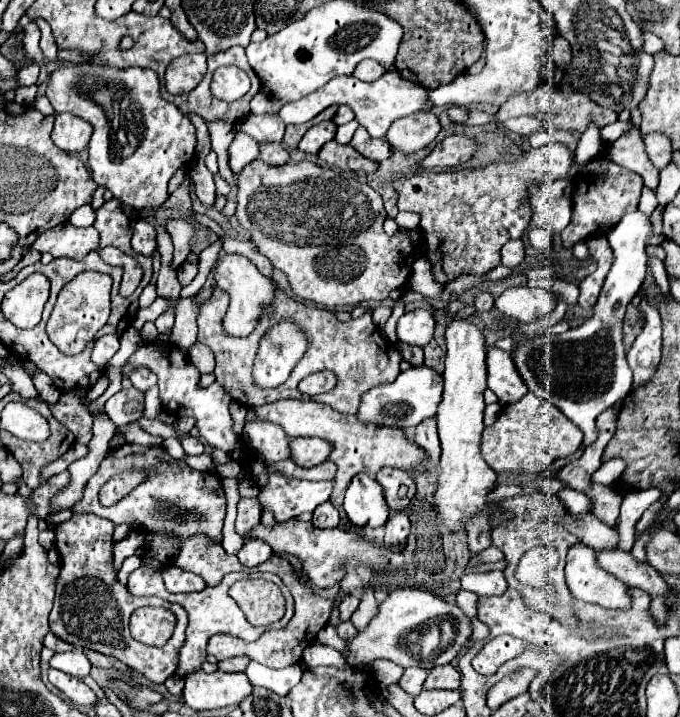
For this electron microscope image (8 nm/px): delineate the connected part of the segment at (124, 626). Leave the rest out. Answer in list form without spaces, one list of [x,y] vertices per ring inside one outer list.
[[[73,515],[69,521],[59,523],[55,527],[55,547],[57,547],[59,559],[61,559],[61,563],[59,563],[61,565],[61,575],[57,579],[55,605],[53,605],[53,611],[51,611],[51,617],[49,617],[51,631],[59,639],[63,639],[63,641],[67,641],[67,643],[71,643],[75,647],[93,649],[93,651],[99,651],[99,653],[103,653],[107,657],[115,657],[115,659],[123,661],[129,669],[145,675],[153,683],[165,683],[177,671],[175,661],[179,665],[179,649],[185,643],[187,611],[179,609],[177,603],[175,603],[175,607],[167,607],[169,611],[173,611],[177,615],[177,627],[175,627],[175,633],[173,633],[173,637],[169,639],[169,643],[165,647],[149,647],[149,645],[141,645],[139,641],[135,641],[129,635],[129,617],[131,617],[131,613],[137,607],[145,607],[145,605],[163,607],[165,599],[159,599],[159,597],[135,597],[135,595],[131,595],[127,591],[125,585],[119,583],[117,569],[113,567],[111,539],[113,539],[113,523],[107,521],[107,519],[101,519],[97,515]]]

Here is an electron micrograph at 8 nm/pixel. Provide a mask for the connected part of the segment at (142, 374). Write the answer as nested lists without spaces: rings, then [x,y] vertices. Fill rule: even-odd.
[[[135,367],[127,373],[127,379],[131,381],[131,385],[135,389],[141,389],[141,391],[147,391],[149,387],[153,387],[157,383],[155,379],[155,373],[151,373],[151,369],[147,367]]]

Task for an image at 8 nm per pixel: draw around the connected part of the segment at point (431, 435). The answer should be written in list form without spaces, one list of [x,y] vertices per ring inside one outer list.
[[[429,417],[425,421],[421,421],[417,425],[417,431],[415,431],[415,443],[421,443],[421,447],[427,451],[429,455],[429,461],[427,465],[431,469],[435,469],[435,465],[439,463],[439,455],[441,455],[441,445],[439,445],[439,437],[437,437],[437,423],[435,423],[435,417]]]

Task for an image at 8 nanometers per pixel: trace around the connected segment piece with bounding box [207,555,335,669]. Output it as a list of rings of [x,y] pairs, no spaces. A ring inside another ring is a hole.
[[[271,555],[267,561],[265,561],[265,571],[271,571],[271,573],[277,573],[283,583],[289,587],[291,595],[295,597],[295,617],[291,619],[289,627],[287,629],[279,629],[279,631],[267,631],[263,633],[257,641],[245,642],[241,639],[235,639],[231,635],[213,635],[209,639],[209,645],[207,645],[207,653],[209,655],[215,655],[217,659],[229,659],[233,657],[249,657],[251,661],[257,661],[257,663],[263,663],[267,667],[273,667],[273,669],[281,669],[281,667],[289,667],[289,665],[295,665],[299,663],[302,658],[303,649],[307,645],[311,645],[315,639],[317,639],[317,633],[329,623],[329,617],[331,617],[331,611],[333,611],[333,605],[335,601],[333,599],[325,599],[313,591],[309,591],[307,587],[301,585],[299,577],[295,575],[293,567]]]

